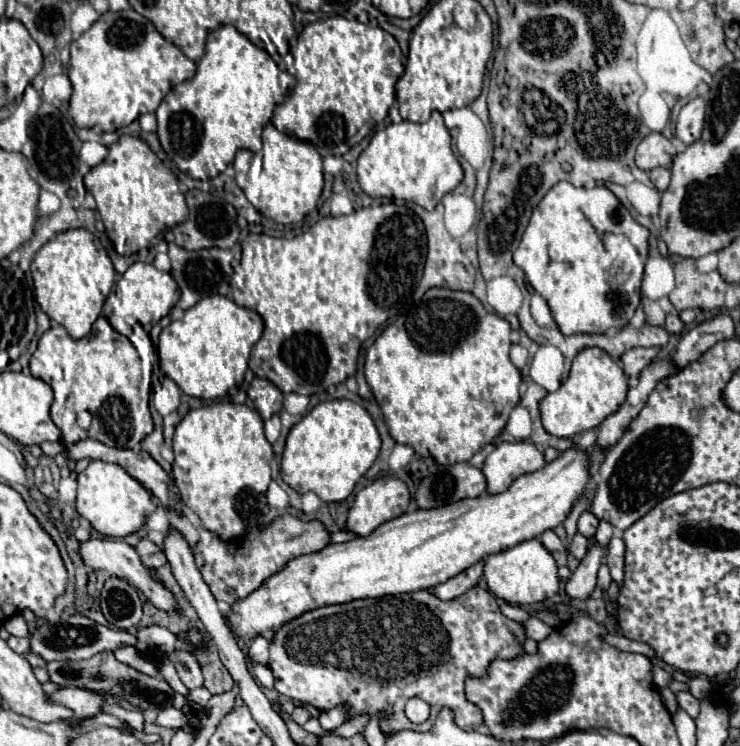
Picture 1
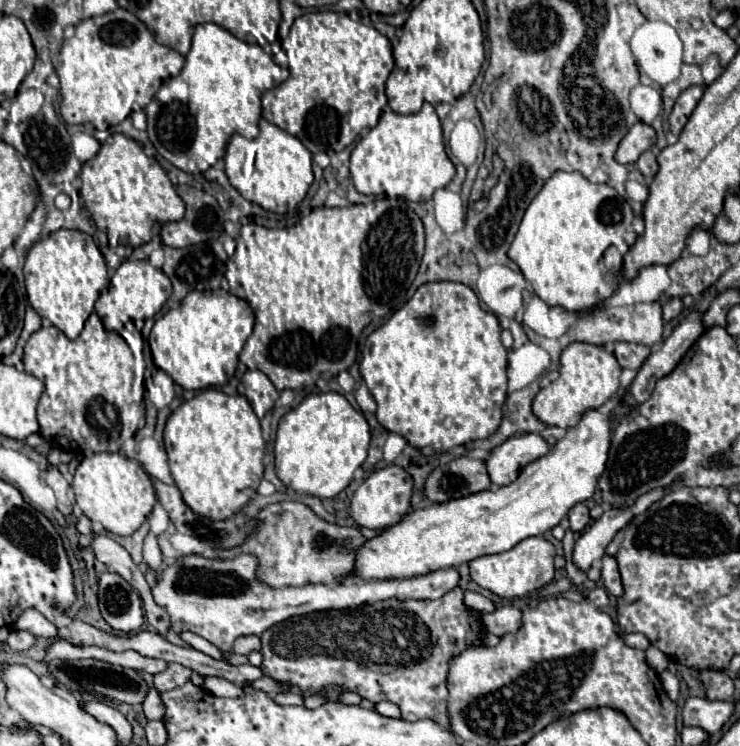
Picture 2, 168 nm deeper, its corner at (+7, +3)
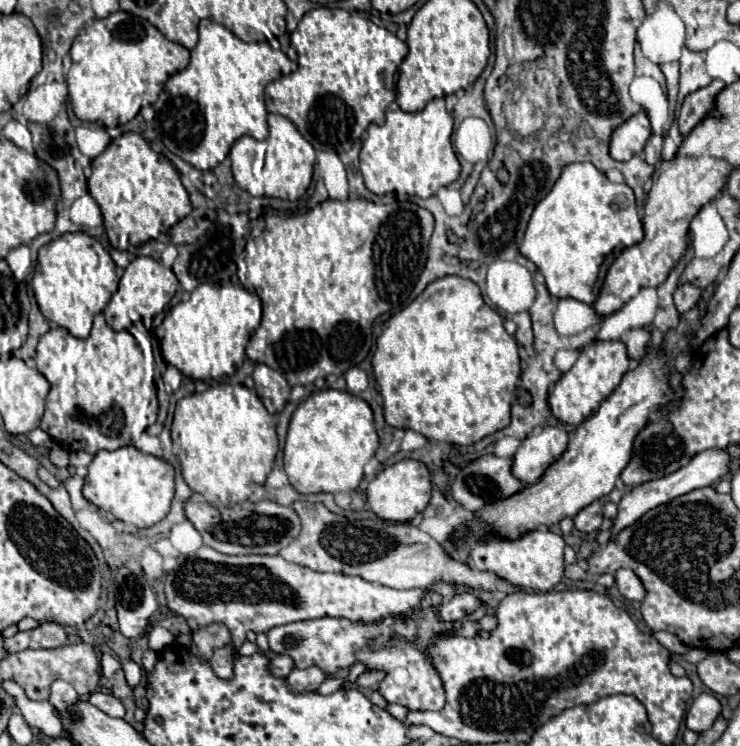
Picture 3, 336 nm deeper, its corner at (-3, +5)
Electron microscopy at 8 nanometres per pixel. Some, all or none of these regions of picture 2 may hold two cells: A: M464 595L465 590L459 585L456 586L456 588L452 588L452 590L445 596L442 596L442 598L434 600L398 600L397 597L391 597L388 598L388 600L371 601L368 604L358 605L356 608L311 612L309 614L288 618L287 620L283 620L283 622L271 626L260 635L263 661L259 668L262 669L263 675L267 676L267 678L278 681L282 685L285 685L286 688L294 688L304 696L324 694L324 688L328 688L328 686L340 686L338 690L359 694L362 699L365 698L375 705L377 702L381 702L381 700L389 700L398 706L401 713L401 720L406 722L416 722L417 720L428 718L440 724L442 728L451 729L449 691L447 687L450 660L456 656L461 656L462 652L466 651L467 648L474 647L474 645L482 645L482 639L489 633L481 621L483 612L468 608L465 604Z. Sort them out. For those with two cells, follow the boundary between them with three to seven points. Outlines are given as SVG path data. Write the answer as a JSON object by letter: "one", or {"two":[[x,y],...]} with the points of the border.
{"A":"one"}

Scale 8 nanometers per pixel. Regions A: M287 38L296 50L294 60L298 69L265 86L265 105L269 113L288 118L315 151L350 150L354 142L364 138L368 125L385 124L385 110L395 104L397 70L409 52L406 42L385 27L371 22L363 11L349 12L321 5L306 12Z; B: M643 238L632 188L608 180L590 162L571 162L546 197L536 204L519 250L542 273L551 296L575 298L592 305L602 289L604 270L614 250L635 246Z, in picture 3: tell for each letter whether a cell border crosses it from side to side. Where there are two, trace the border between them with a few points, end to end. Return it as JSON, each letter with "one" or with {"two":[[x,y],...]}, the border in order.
{"A":"one","B":"one"}

